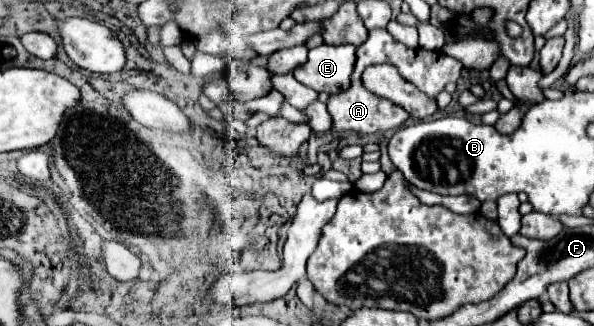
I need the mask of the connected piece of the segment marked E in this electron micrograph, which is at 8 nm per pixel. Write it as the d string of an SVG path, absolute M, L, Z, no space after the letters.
M321 44L309 50L307 62L297 66L293 74L301 84L317 92L339 94L345 88L349 88L353 62L355 62L355 46Z

